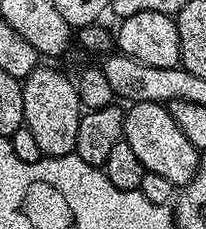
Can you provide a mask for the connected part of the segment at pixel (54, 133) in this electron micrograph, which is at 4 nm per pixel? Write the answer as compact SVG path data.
M38 67L29 77L23 78L22 84L24 128L34 134L41 154L44 157L65 157L75 153L78 143L78 123L82 116L75 80L56 69Z

